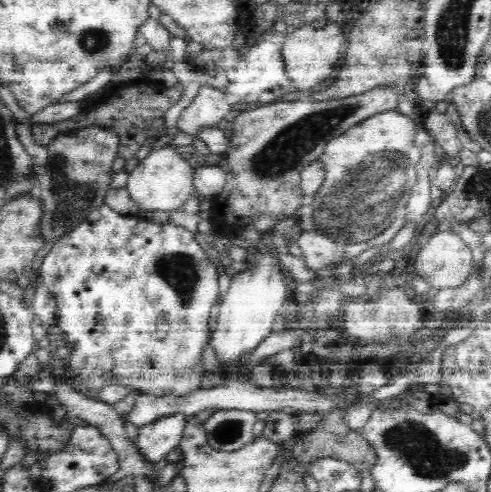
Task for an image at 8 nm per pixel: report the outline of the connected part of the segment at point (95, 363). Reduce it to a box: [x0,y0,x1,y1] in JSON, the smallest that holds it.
[37,203,219,396]

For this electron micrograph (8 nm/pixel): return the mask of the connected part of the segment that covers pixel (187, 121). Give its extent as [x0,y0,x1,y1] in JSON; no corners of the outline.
[176,86,234,136]

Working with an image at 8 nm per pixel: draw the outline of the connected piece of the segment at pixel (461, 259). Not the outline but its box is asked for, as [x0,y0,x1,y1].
[414,228,474,291]

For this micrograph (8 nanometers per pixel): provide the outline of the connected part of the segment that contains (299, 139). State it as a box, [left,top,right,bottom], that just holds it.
[211,88,400,236]

